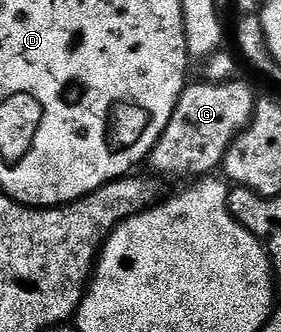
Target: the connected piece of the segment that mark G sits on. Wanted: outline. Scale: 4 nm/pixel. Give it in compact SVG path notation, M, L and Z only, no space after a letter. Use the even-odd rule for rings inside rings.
M242 79L224 83L192 82L185 87L162 138L152 148L150 165L154 171L164 176L204 178L223 165L225 154L256 112L258 93Z

